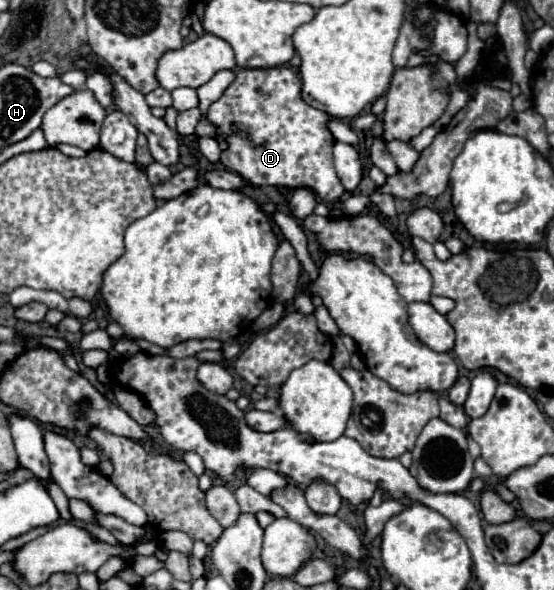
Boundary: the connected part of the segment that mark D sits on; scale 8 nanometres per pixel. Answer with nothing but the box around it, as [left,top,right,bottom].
[206,67,346,203]

